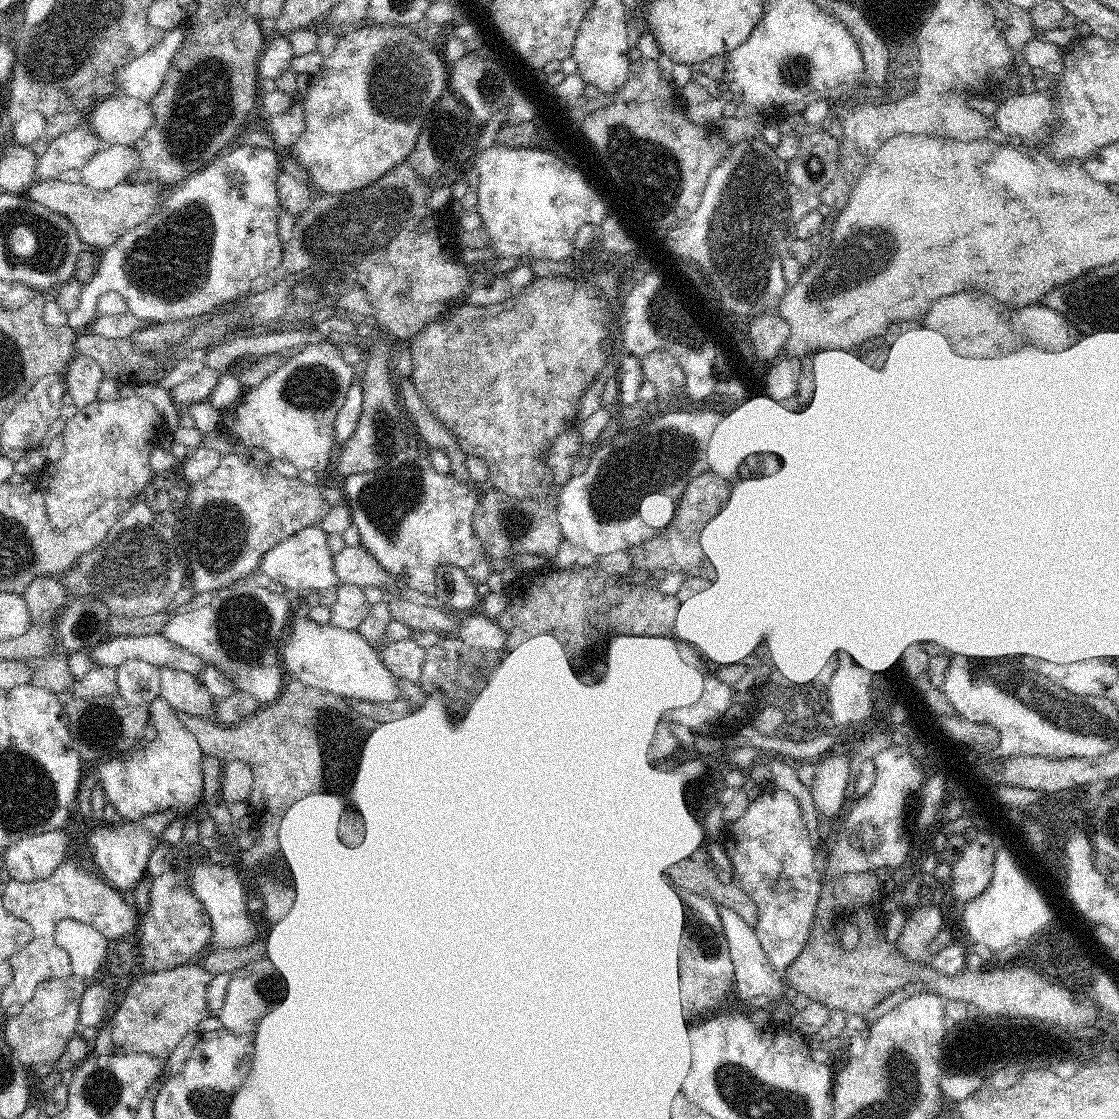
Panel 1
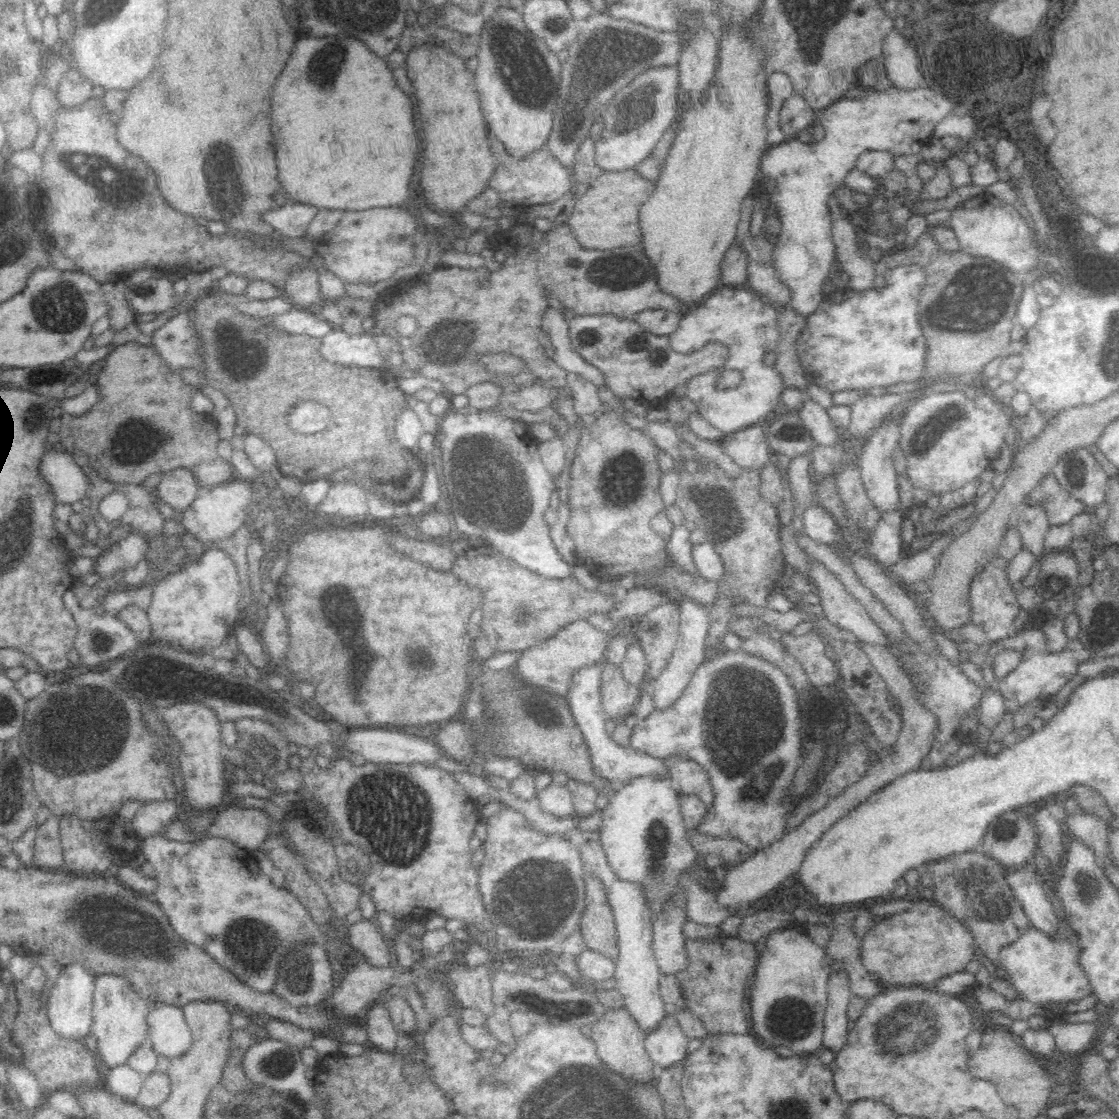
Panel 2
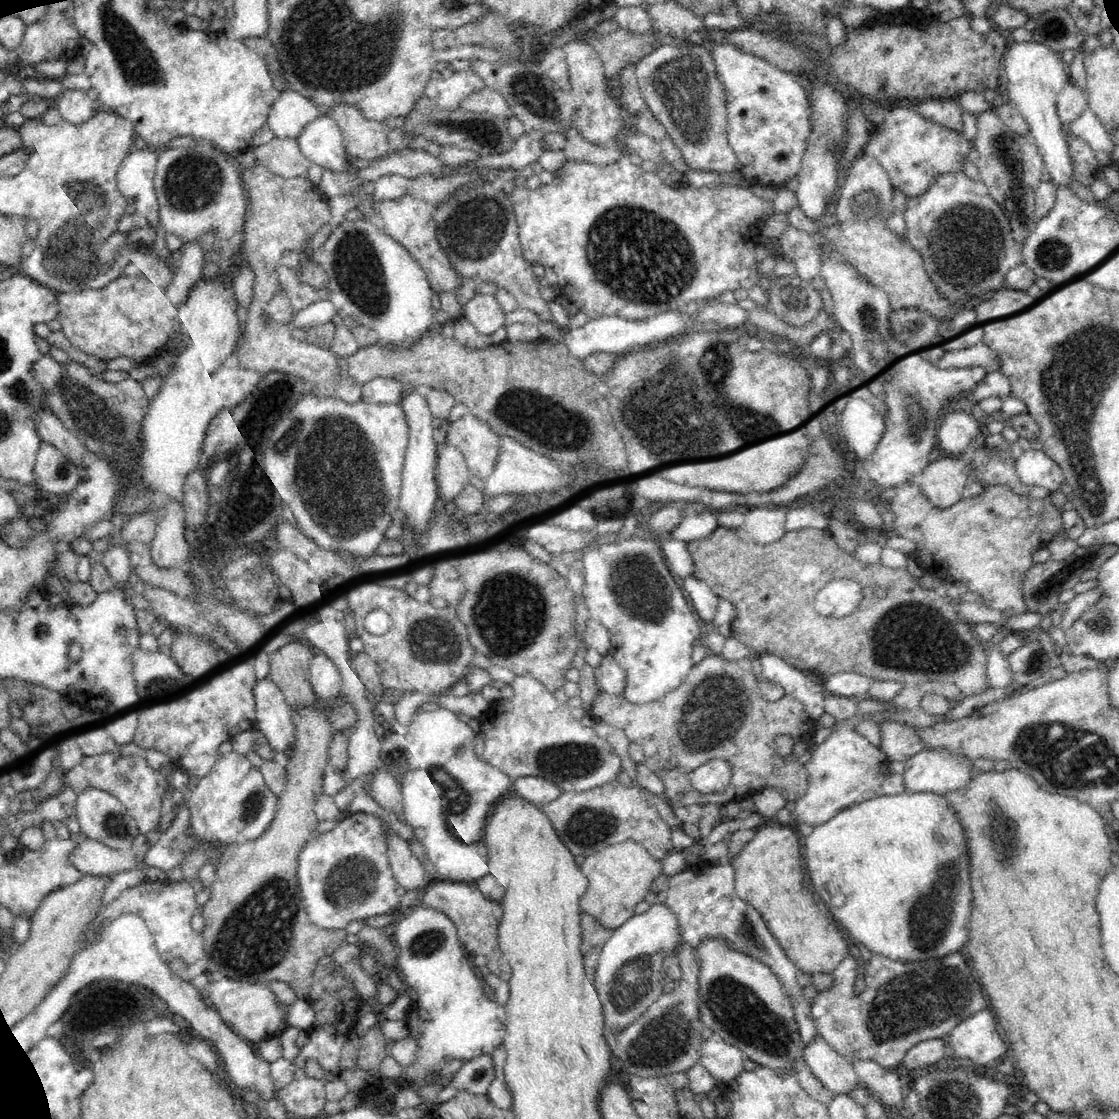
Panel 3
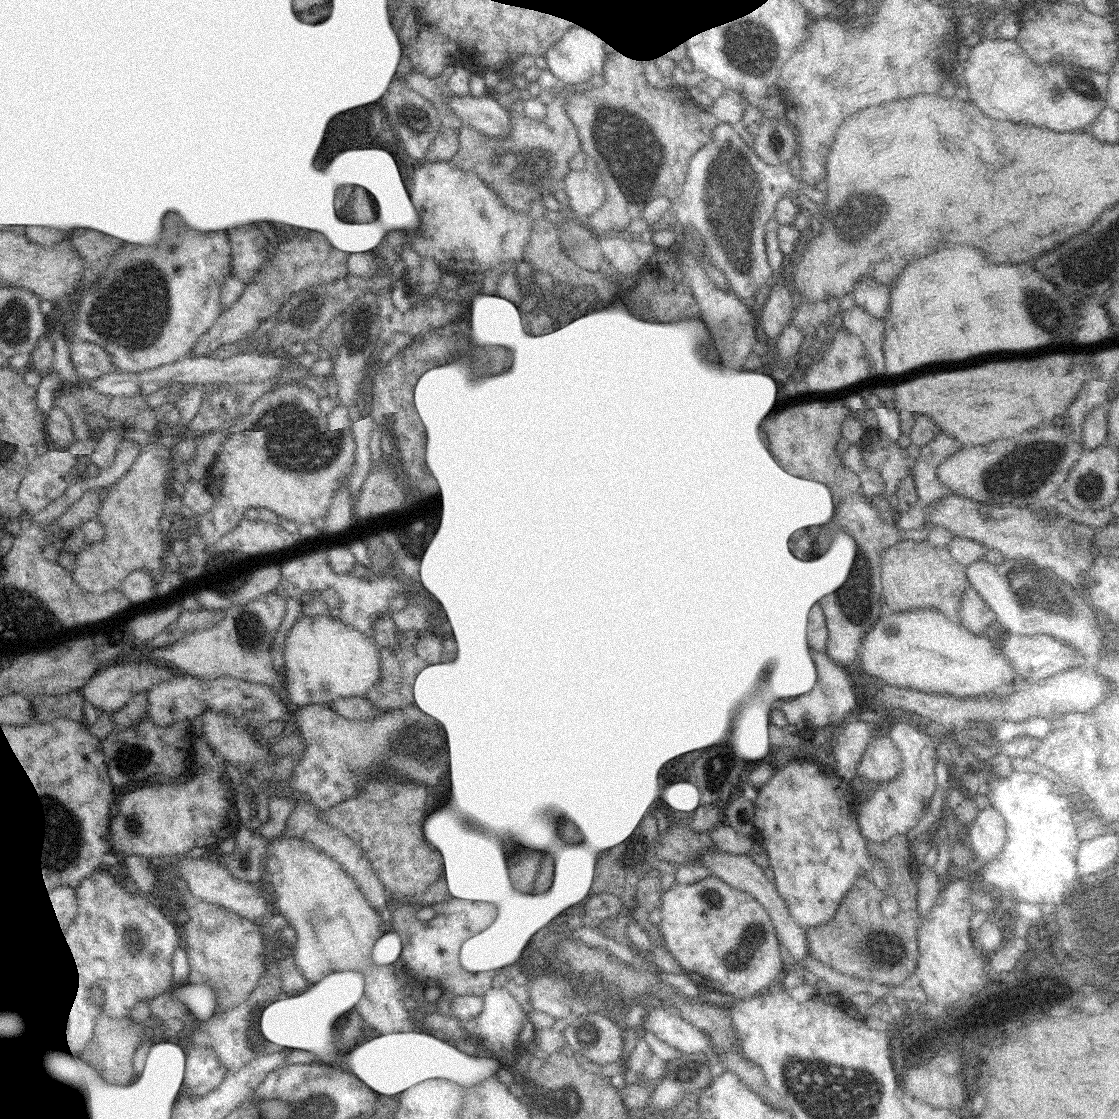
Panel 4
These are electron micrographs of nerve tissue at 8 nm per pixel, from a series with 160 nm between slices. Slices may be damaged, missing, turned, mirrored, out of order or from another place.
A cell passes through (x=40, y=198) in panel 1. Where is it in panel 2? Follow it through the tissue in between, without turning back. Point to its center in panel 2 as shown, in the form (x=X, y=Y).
(x=192, y=1078)

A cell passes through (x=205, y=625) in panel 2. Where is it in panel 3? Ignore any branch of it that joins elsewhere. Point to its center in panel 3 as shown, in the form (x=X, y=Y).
(x=862, y=426)

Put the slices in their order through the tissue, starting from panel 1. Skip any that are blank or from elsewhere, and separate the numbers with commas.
1, 4, 2, 3

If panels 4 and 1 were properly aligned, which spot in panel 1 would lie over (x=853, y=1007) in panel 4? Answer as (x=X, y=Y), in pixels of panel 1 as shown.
(x=807, y=1030)

